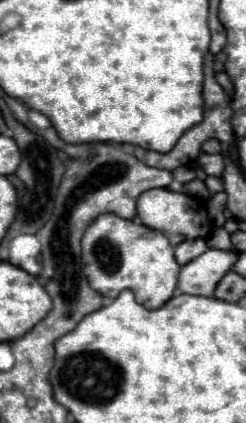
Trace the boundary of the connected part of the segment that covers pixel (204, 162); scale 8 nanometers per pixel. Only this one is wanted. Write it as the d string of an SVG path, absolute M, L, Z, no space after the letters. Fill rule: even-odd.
M201 153L199 155L199 165L205 169L207 175L215 175L215 177L221 177L223 171L225 171L225 157L221 153L217 155L209 155L209 153Z

